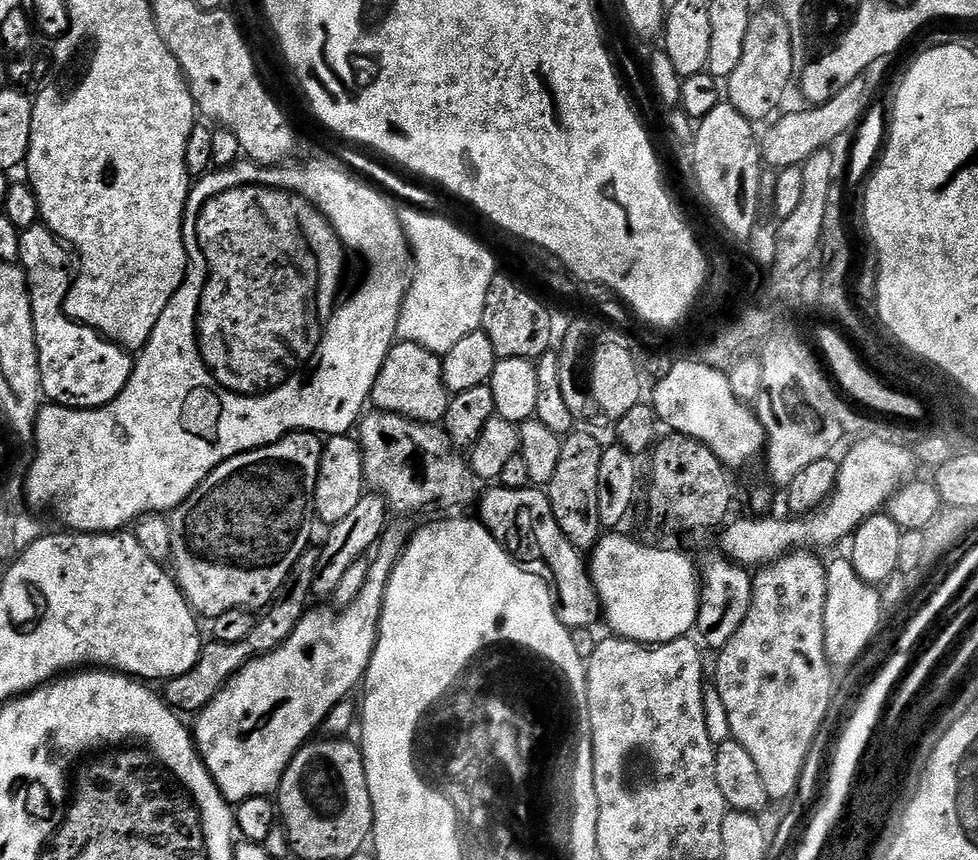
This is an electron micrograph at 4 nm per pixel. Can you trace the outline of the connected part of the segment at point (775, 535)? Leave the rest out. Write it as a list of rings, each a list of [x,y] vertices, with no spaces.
[[[870,437],[853,444],[856,445],[845,454],[844,461],[839,461],[836,483],[823,504],[803,518],[788,518],[792,520],[733,519],[723,529],[719,551],[741,566],[763,566],[793,550],[821,550],[834,547],[839,540],[847,541],[862,521],[877,515],[891,496],[917,475],[918,469],[913,453],[902,446]]]

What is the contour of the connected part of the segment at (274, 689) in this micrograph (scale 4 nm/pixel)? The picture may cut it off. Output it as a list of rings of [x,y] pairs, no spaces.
[[[385,527],[375,553],[376,561],[373,559],[368,565],[366,586],[362,586],[362,594],[354,598],[349,608],[337,610],[332,606],[313,607],[305,612],[294,634],[290,634],[290,638],[286,638],[278,650],[265,656],[256,656],[246,666],[242,666],[242,670],[234,673],[221,692],[195,717],[196,749],[200,751],[206,770],[229,804],[235,806],[252,796],[271,797],[279,789],[284,771],[296,757],[296,751],[313,739],[312,731],[315,728],[317,731],[323,725],[326,714],[330,714],[338,702],[349,699],[353,695],[351,692],[355,688],[357,691],[363,681],[374,654],[374,646],[380,637],[380,615],[388,579],[410,539],[409,529],[392,527]]]

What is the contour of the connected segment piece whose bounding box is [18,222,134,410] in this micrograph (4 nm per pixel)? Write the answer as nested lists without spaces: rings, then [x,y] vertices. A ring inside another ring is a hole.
[[[37,222],[32,228],[23,229],[20,233],[20,258],[19,265],[24,270],[24,276],[28,279],[28,293],[30,294],[30,302],[32,303],[32,317],[34,318],[34,334],[36,335],[36,345],[38,346],[38,362],[40,363],[40,391],[53,404],[60,404],[63,408],[74,408],[83,410],[85,408],[101,408],[110,402],[114,402],[114,398],[118,398],[118,394],[122,394],[122,390],[126,386],[126,382],[132,373],[132,366],[134,363],[133,357],[129,355],[125,349],[121,348],[119,344],[112,343],[111,340],[105,340],[99,332],[92,328],[87,328],[84,324],[77,324],[64,312],[64,300],[68,296],[70,287],[70,272],[68,276],[68,256],[70,260],[70,252],[60,239],[49,230],[45,228],[43,223]]]

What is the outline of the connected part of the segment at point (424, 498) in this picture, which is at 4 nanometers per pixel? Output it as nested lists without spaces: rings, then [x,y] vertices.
[[[372,410],[359,421],[358,439],[364,459],[365,485],[377,492],[393,513],[412,516],[415,512],[428,512],[431,508],[464,510],[467,504],[475,505],[482,495],[482,482],[472,473],[471,463],[465,457],[464,460],[460,457],[463,455],[440,424],[423,424],[398,414]]]

